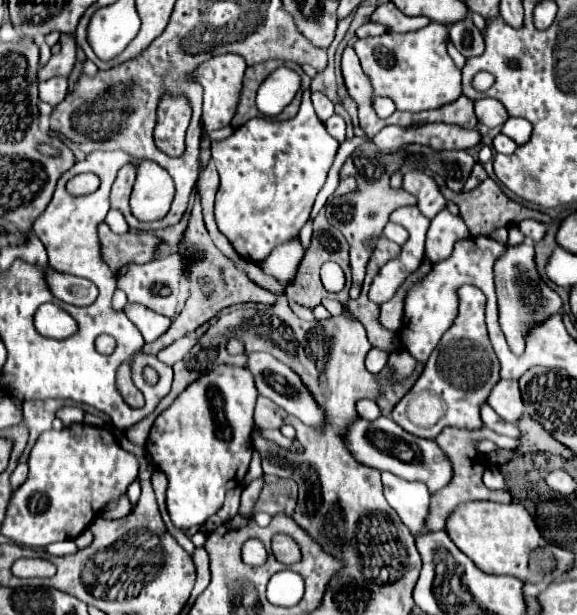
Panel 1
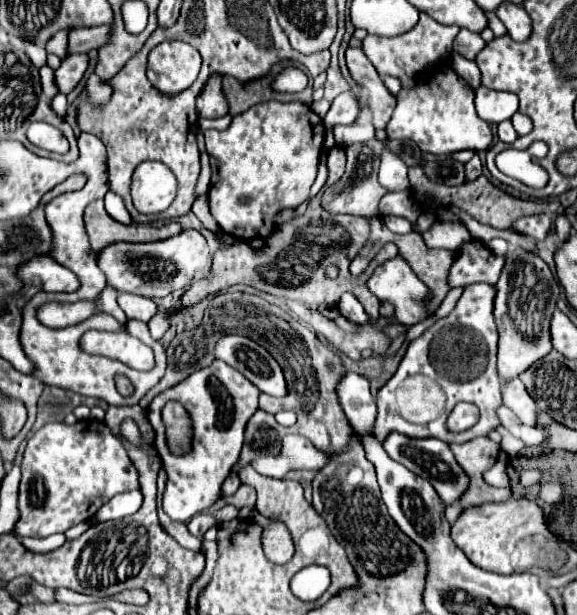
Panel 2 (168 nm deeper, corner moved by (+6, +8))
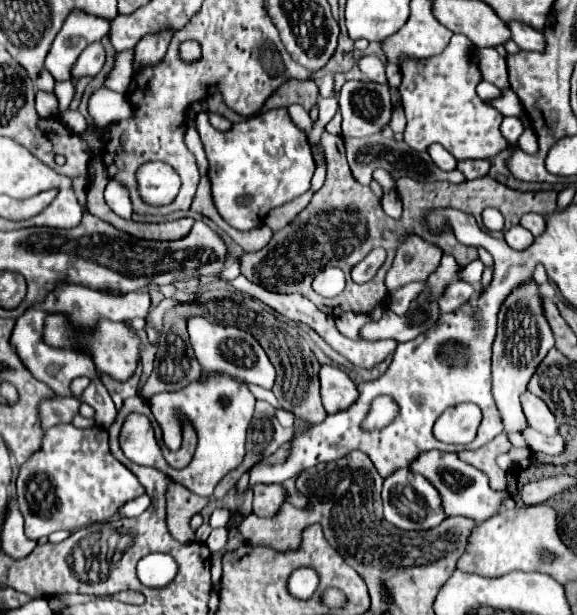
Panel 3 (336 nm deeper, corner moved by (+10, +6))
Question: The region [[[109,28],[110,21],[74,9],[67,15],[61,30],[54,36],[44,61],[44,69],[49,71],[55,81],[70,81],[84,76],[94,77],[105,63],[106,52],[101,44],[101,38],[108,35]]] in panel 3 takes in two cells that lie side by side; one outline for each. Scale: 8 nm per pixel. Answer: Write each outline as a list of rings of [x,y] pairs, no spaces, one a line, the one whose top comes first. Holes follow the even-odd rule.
[[[74,9],[54,36],[44,61],[55,81],[70,81],[70,68],[87,46],[108,35],[110,21]]]
[[[101,41],[87,46],[77,57],[77,61],[73,63],[73,67],[70,68],[71,79],[80,79],[84,76],[94,77],[97,75],[105,63],[105,54],[106,52]]]

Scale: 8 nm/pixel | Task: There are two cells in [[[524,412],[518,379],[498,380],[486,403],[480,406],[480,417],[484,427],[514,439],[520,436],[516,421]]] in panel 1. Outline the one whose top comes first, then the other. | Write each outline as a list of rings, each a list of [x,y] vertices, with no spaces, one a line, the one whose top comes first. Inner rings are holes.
[[[500,379],[491,390],[486,403],[502,420],[516,424],[525,412],[518,379]]]
[[[487,403],[480,406],[480,417],[484,427],[492,430],[493,432],[497,432],[499,435],[505,435],[514,439],[519,438],[520,430],[516,427],[516,424],[502,420]]]

